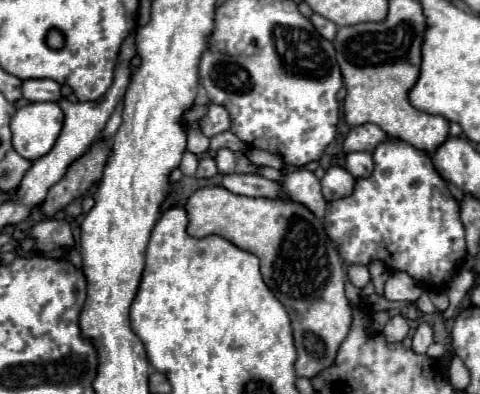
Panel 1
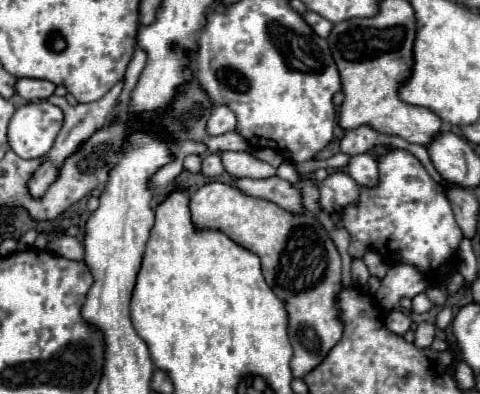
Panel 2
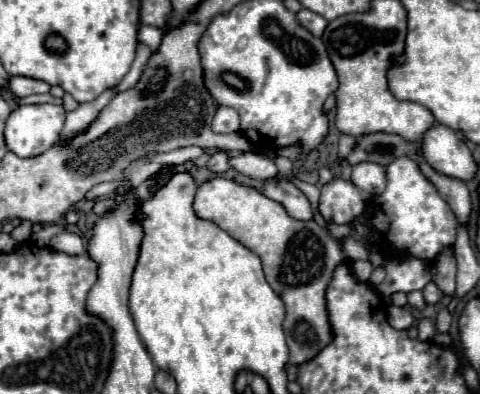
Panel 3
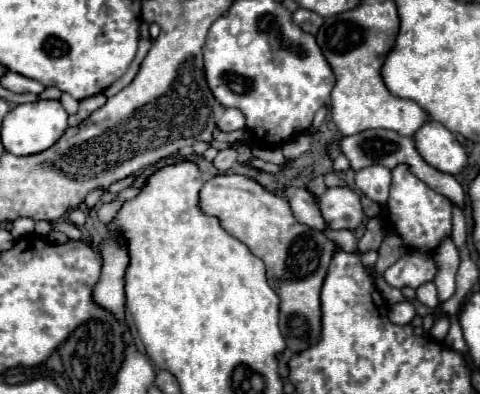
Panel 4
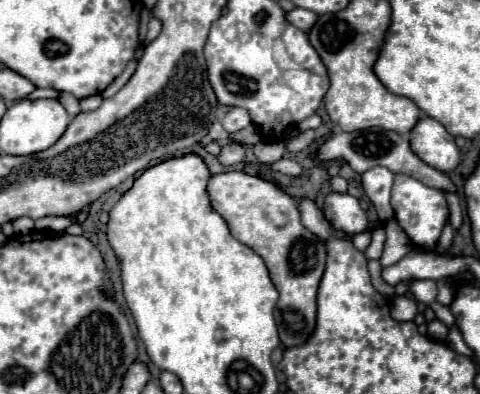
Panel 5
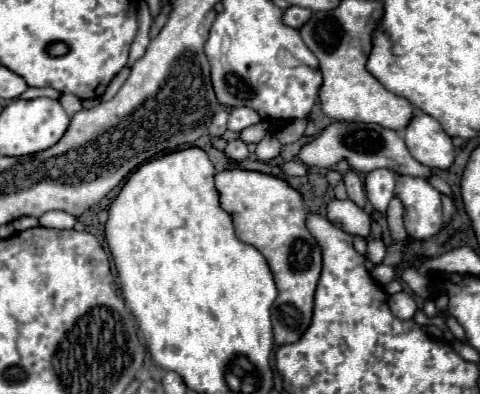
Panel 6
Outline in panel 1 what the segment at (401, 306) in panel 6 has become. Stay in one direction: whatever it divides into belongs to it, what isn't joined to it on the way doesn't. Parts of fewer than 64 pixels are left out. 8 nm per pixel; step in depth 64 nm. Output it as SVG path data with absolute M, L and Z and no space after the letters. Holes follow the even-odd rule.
M404 316L390 318L382 330L382 334L388 342L402 342L408 336L408 332L410 332L410 328L408 328L408 320Z

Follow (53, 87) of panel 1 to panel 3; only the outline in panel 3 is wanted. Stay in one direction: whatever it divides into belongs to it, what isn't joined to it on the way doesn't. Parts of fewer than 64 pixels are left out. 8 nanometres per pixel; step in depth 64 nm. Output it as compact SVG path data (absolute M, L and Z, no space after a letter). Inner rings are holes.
M14 76L10 78L10 92L14 92L16 96L30 96L30 94L46 94L50 90L48 82L42 80L34 80L34 78L26 78L26 76Z

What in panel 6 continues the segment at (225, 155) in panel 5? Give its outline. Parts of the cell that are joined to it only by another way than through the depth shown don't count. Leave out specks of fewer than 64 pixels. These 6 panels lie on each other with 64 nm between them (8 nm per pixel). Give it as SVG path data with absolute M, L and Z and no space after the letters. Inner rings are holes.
M232 140L232 142L228 142L226 144L226 148L224 148L224 154L228 156L228 158L232 158L232 160L236 160L236 162L242 162L246 156L248 156L248 146L242 142L242 140Z

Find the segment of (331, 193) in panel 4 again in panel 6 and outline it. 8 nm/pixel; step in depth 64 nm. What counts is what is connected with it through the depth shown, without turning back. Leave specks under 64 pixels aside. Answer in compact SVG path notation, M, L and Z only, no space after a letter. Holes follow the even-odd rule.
M334 198L326 204L326 210L328 210L326 218L340 230L364 238L370 234L370 216L360 206L356 206L350 198L346 200Z

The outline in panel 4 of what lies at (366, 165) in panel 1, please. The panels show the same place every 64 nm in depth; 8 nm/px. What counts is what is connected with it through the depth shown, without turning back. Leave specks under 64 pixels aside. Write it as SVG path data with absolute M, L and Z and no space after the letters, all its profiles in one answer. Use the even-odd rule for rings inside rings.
M378 164L362 168L356 172L354 180L356 180L356 188L362 190L370 200L378 202L380 206L386 206L390 182L392 182L392 174L388 168Z

